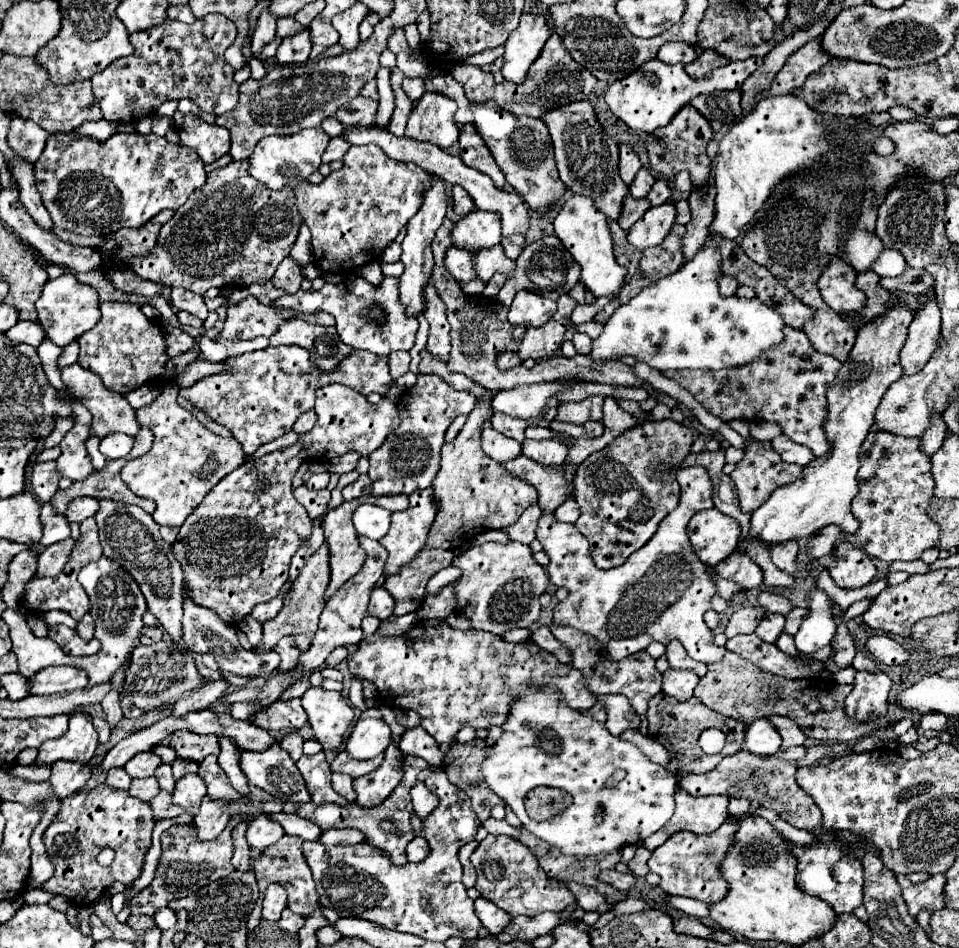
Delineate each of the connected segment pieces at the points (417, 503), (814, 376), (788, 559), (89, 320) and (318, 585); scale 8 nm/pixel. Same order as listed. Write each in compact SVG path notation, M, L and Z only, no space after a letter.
M429 486L425 490L413 492L409 496L409 508L405 512L395 512L393 514L393 518L391 518L391 530L381 540L383 548L389 552L389 558L387 558L387 564L385 564L385 574L387 576L395 574L401 566L409 564L409 560L413 560L413 556L425 546L427 532L429 532L435 516L437 516L437 500L433 500L433 486Z
M785 326L785 340L761 356L761 360L753 360L753 364L745 364L745 368L725 368L721 372L697 370L697 372L663 372L667 378L673 378L681 388L689 390L697 402L701 402L711 414L721 420L769 420L777 422L797 444L811 448L815 458L829 452L829 442L823 432L825 420L825 392L831 386L835 372L841 368L841 362L827 354L817 354L809 338L801 330L793 330Z
M791 540L789 544L773 544L771 560L775 562L777 568L781 568L783 572L793 576L797 572L797 564L795 564L797 552L799 552L799 546L795 540Z
M71 272L59 276L55 280L49 280L35 306L37 306L37 314L39 314L39 324L45 328L47 338L53 340L57 346L67 346L69 342L81 338L87 330L95 328L101 318L97 292L91 286L81 284L77 280L77 276Z
M323 542L321 548L313 556L309 556L305 566L301 568L295 584L291 586L291 594L283 602L281 612L273 620L263 622L263 638L261 638L261 644L255 648L255 652L271 652L275 648L275 644L285 634L302 633L313 640L315 630L317 630L317 622L319 622L319 616L321 616L321 610L325 606L323 594L325 594L327 584L329 584L329 546Z

